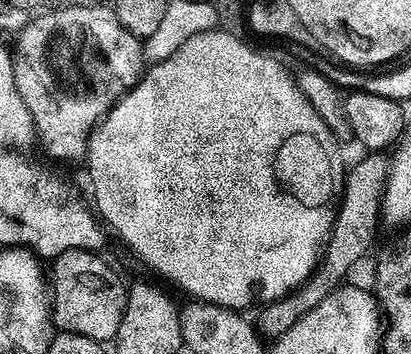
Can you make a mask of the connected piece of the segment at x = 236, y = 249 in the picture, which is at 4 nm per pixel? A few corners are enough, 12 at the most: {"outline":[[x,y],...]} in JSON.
{"outline":[[218,27],[90,135],[92,204],[190,298],[312,276],[347,169]]}

